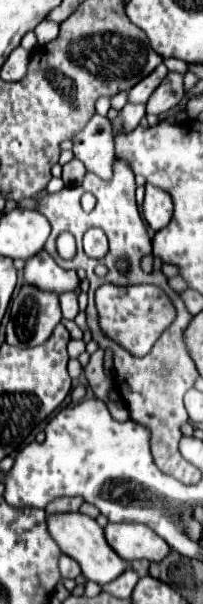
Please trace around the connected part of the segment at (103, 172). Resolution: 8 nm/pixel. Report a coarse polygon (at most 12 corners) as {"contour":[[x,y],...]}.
{"contour":[[93,115],[73,153],[105,181],[113,177],[111,121]]}

